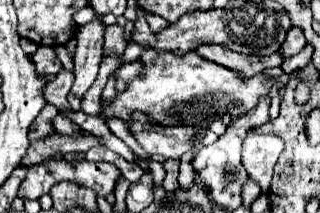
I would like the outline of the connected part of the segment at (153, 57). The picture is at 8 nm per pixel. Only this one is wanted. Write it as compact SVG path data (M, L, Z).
M144 49L138 59L144 65L140 77L134 77L122 93L116 93L110 105L102 103L102 111L98 115L100 119L106 121L116 117L128 123L134 111L144 113L150 123L158 123L164 127L194 125L216 115L232 115L232 119L236 119L254 109L258 99L262 95L268 95L272 87L270 77L266 77L264 73L258 73L246 83L234 71L206 61L204 57L198 57L198 53L178 57L174 53L160 55L154 49Z

